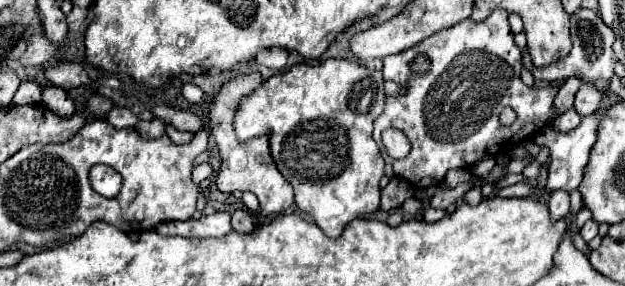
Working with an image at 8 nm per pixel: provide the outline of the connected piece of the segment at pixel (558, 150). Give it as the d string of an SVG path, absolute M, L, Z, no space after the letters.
M593 113L589 117L583 117L581 125L569 133L559 135L559 131L553 131L551 127L544 128L532 138L540 146L547 146L551 149L551 163L549 163L549 179L547 179L547 191L563 189L567 193L575 191L583 179L583 167L589 161L589 151L597 139L597 125L601 121L601 113Z

